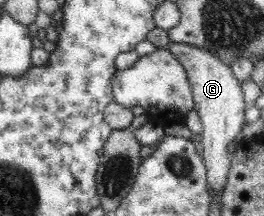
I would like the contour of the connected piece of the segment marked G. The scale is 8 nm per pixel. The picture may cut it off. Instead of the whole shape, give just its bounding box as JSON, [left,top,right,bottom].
[166,43,243,199]

